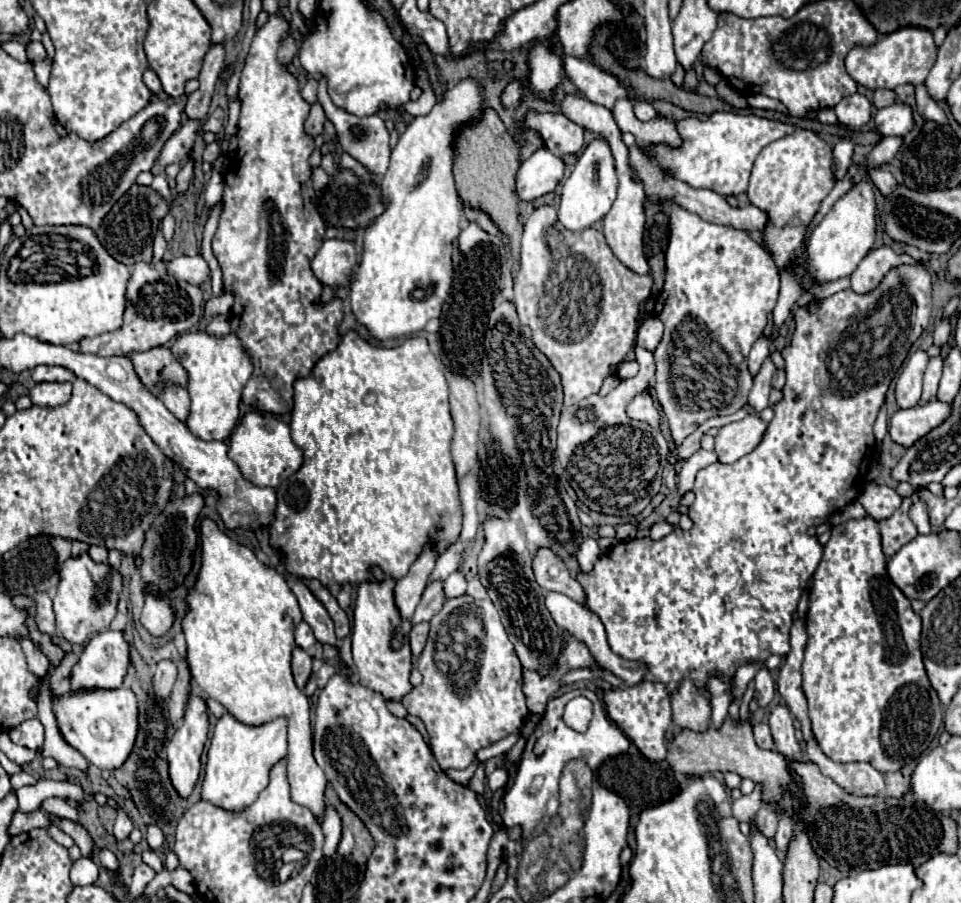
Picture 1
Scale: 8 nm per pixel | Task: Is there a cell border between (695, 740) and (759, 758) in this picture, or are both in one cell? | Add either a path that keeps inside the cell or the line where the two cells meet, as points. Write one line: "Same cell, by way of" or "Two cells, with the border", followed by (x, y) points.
Same cell, by way of (720, 751)

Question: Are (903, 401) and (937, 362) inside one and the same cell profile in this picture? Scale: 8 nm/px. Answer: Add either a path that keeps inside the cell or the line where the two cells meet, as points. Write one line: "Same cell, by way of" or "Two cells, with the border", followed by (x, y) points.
Two cells, with the border (920, 403), (921, 396), (923, 393), (924, 375), (926, 369), (928, 368), (928, 363), (931, 359)

